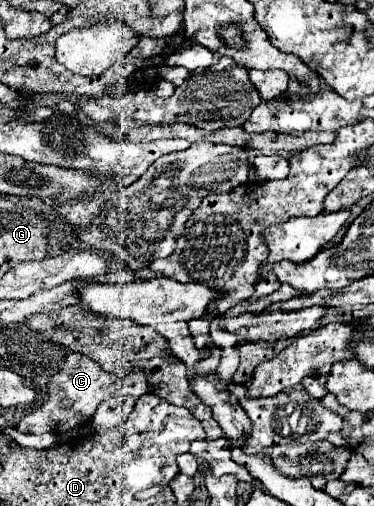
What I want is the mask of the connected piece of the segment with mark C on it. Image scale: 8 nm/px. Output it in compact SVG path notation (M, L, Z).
M70 352L66 354L60 370L54 372L48 382L48 400L34 412L26 414L16 428L18 432L24 434L44 434L44 432L58 434L78 424L84 424L92 418L98 404L108 400L118 390L118 386L120 386L120 378L116 374L104 372L98 362L90 360L80 352Z

